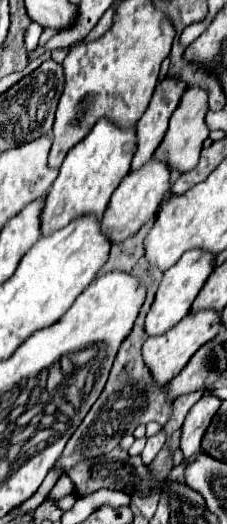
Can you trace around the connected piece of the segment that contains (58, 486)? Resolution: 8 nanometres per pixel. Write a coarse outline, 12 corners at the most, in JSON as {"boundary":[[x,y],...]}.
{"boundary":[[68,476],[54,484],[48,498],[58,500],[74,492]]}

